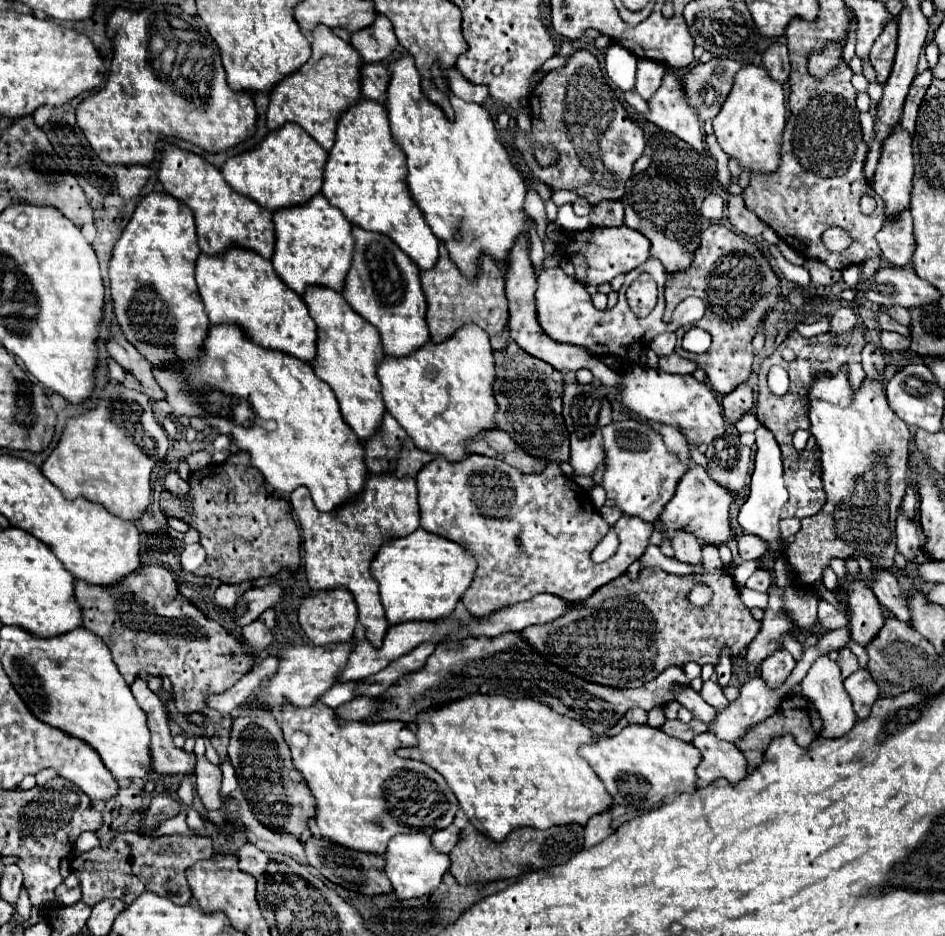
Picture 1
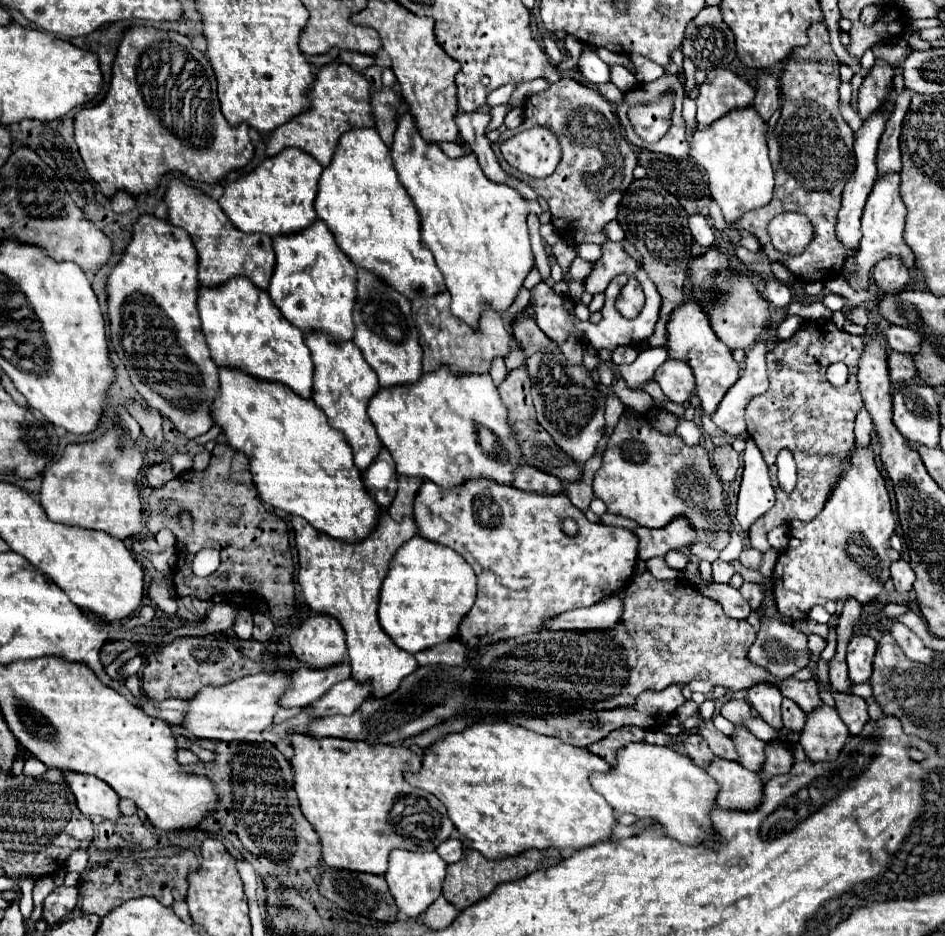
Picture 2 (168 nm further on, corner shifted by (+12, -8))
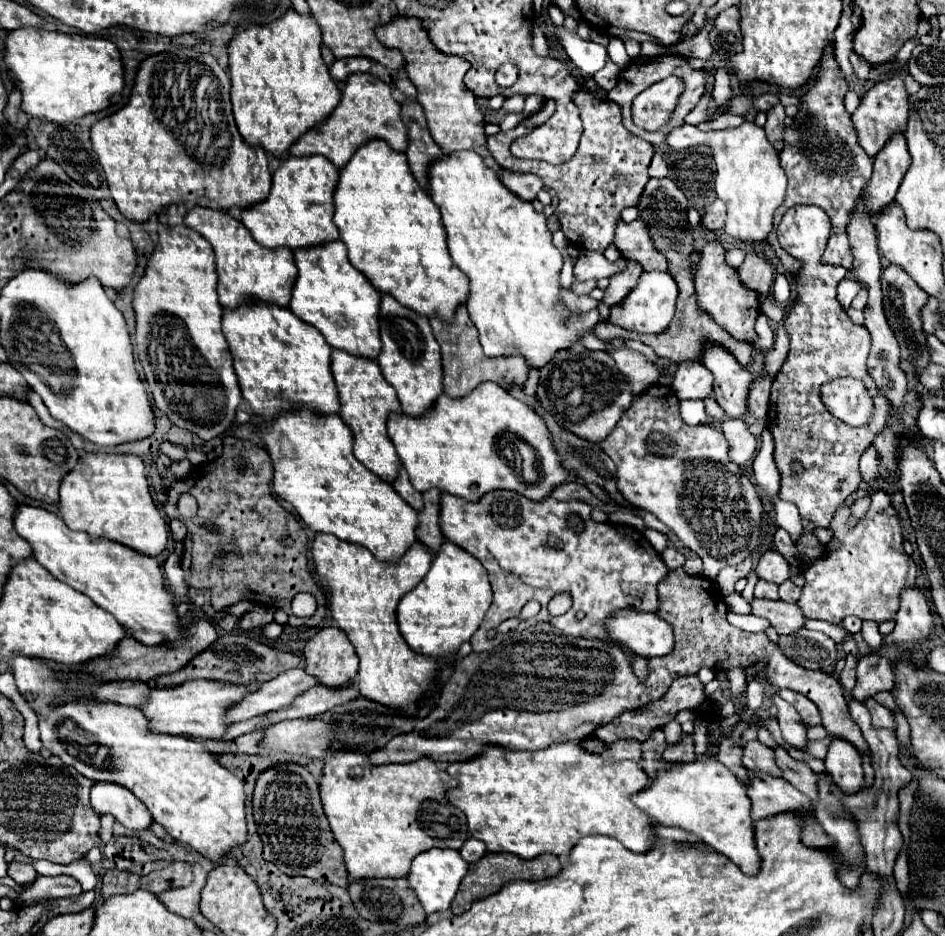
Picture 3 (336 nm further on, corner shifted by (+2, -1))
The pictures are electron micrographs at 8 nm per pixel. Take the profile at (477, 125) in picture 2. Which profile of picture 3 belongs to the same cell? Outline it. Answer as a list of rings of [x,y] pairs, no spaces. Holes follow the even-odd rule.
[[[509,170],[501,172],[501,182],[525,202],[533,202],[537,198],[539,190],[543,188],[543,182],[539,178],[535,178],[533,174],[515,174]]]

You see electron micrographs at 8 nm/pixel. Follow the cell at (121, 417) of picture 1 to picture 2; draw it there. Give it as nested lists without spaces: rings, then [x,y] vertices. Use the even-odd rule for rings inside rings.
[[[113,425],[99,439],[71,443],[59,461],[41,475],[39,503],[47,517],[65,525],[81,525],[105,531],[117,539],[141,533],[141,499],[137,475],[143,467],[143,449],[131,439],[127,429]]]

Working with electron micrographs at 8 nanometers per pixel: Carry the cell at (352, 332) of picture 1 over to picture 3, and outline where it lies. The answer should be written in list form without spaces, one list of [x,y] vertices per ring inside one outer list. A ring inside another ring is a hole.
[[[333,350],[331,354],[331,370],[335,376],[335,384],[339,390],[339,400],[341,400],[341,420],[351,428],[355,446],[353,454],[371,470],[375,472],[381,480],[393,482],[399,474],[401,462],[397,458],[395,446],[389,440],[387,434],[387,420],[391,412],[401,412],[397,394],[389,382],[385,382],[379,364],[369,358],[357,358],[351,354],[345,354],[341,350]]]

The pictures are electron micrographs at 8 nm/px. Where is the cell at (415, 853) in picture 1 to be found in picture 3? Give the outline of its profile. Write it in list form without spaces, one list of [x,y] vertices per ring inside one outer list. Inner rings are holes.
[[[433,848],[427,852],[421,852],[413,864],[411,864],[411,872],[409,872],[409,884],[415,890],[417,898],[421,900],[423,908],[427,914],[433,912],[443,912],[449,910],[451,900],[457,894],[457,888],[461,884],[461,880],[465,878],[469,870],[469,864],[461,858],[461,854],[457,850],[441,850],[441,848]]]

